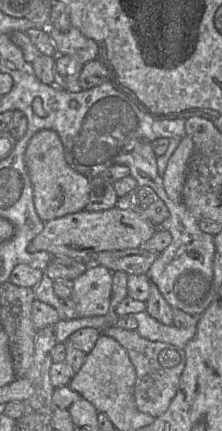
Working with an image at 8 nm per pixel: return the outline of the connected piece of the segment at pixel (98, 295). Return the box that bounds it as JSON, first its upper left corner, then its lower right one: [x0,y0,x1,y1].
[71,265,112,317]

